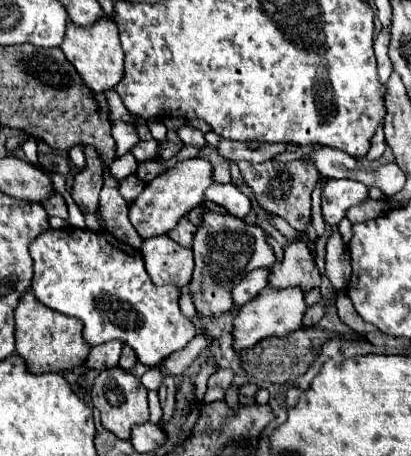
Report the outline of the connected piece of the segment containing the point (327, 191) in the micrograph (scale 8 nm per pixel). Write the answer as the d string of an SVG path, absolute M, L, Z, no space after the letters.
M328 179L322 191L322 215L328 225L338 225L346 209L368 199L368 187L354 179Z

